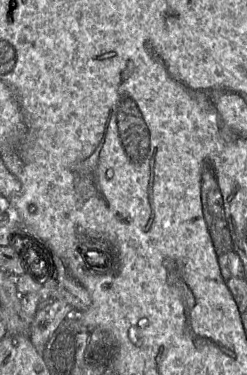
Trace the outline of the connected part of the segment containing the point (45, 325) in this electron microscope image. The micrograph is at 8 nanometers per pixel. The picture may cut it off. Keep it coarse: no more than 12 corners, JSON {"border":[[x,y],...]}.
{"border":[[53,300],[37,310],[30,324],[30,340],[43,354],[52,334],[66,318],[71,305]]}

